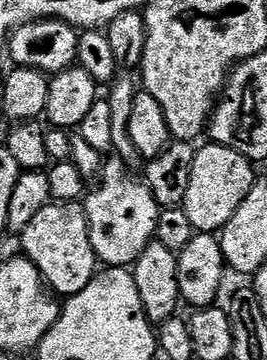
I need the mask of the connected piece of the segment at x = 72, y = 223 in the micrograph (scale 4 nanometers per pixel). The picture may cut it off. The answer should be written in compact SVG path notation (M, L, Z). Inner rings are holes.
M51 201L49 206L40 208L40 212L24 228L20 235L21 253L36 264L42 274L42 280L55 295L81 295L84 288L93 280L100 269L96 252L92 248L92 240L88 236L88 216L85 205L77 202Z

